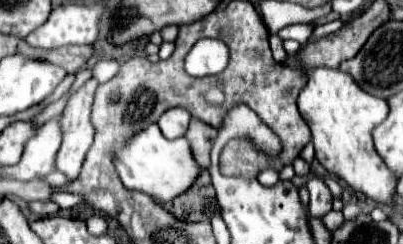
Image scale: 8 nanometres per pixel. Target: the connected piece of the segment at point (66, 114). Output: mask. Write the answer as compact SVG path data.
M87 80L67 102L59 124L61 124L61 146L55 156L55 168L75 180L81 172L87 150L91 148L93 128L91 128L91 100L97 88L97 80Z

